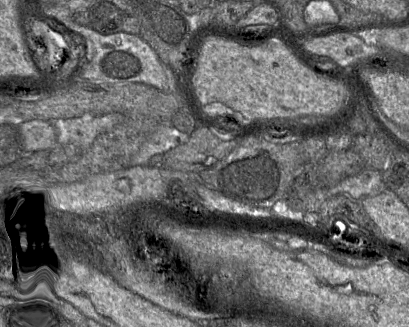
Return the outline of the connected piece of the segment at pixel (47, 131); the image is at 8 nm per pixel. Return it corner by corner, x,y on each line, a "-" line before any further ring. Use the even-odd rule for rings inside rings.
28,120
18,126
23,155
50,150
56,143
56,130
48,120

